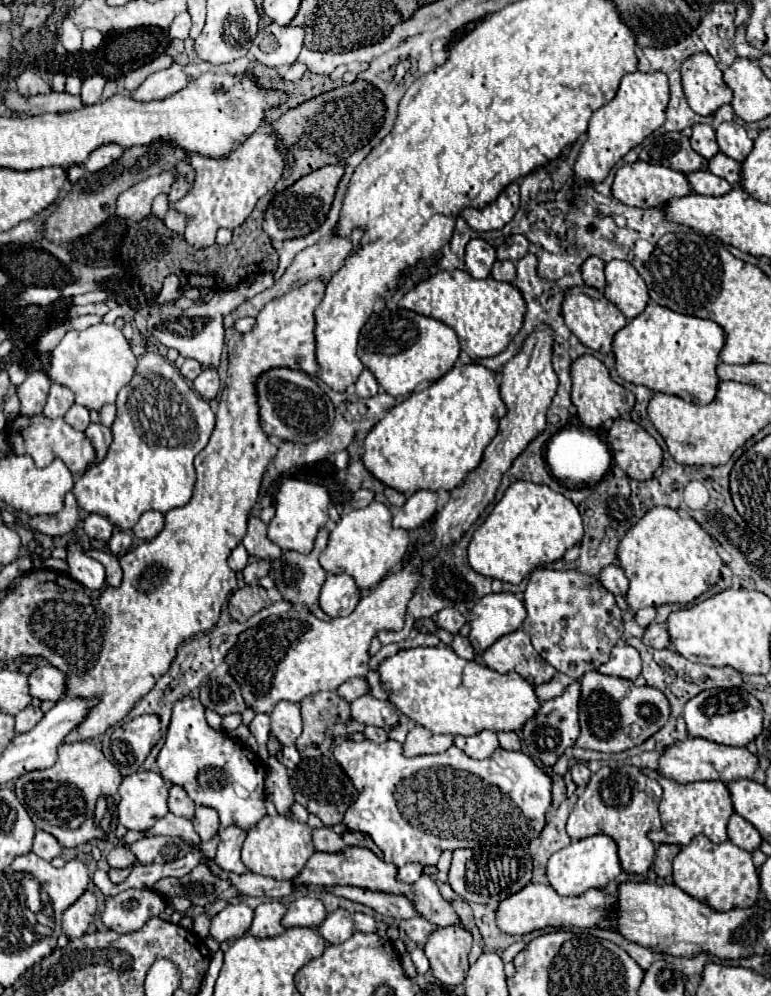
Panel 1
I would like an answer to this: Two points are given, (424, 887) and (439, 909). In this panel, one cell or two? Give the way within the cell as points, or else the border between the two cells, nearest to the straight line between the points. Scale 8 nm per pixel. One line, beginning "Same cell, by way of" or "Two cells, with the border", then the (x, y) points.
Same cell, by way of (433, 898)

